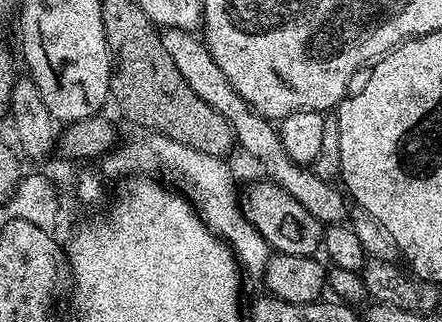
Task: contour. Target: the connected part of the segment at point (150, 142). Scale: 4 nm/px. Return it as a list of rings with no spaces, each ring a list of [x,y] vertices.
[[[129,125],[127,130],[126,138],[130,142],[107,155],[109,170],[114,174],[132,174],[135,170],[148,174],[151,173],[148,171],[158,168],[167,170],[176,180],[181,195],[192,204],[204,223],[235,253],[247,281],[249,278],[256,284],[261,283],[272,249],[243,214],[240,186],[236,184],[236,176],[228,164],[229,161],[225,157],[203,154],[184,143],[174,142],[172,138],[150,130],[149,127]]]

